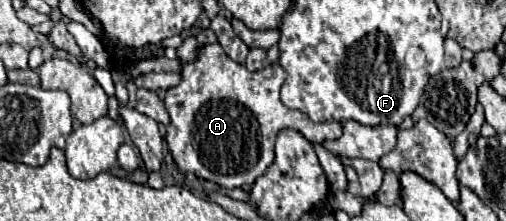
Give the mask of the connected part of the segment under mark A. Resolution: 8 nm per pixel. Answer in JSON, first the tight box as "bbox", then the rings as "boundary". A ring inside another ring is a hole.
{"bbox":[163,42,341,188],"boundary":[[[217,42],[203,46],[197,62],[183,66],[181,82],[175,88],[169,88],[163,98],[163,104],[171,118],[171,122],[167,124],[165,140],[177,168],[183,174],[195,174],[197,178],[211,180],[223,188],[239,188],[245,184],[251,186],[255,178],[261,176],[275,158],[273,144],[277,130],[295,128],[313,144],[323,140],[335,140],[341,136],[341,122],[313,122],[307,114],[287,108],[279,98],[283,82],[285,70],[279,64],[271,64],[259,72],[249,72],[245,66],[233,62]]]}

